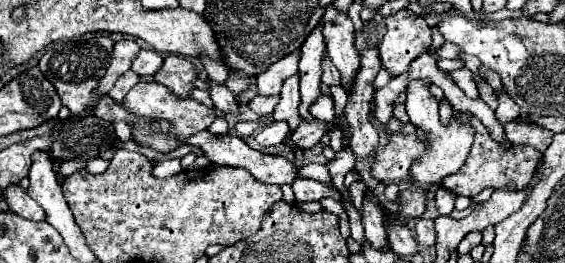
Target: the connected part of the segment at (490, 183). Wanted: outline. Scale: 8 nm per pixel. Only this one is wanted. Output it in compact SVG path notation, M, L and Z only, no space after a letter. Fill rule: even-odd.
M453 113L453 119L457 121L463 121L463 123L469 123L473 129L475 129L475 137L473 137L473 145L471 145L471 151L467 155L467 161L463 163L463 167L453 173L453 175L447 175L443 179L443 187L449 189L451 193L455 195L465 195L465 197L475 197L481 189L485 187L495 187L495 189L501 189L503 185L511 185L511 189L521 189L525 187L525 183L533 177L535 169L537 169L537 163L539 163L539 153L533 149L533 147L521 147L521 145L513 145L509 151L501 149L501 145L497 141L491 139L489 131L483 127L483 123L469 115L469 113Z

